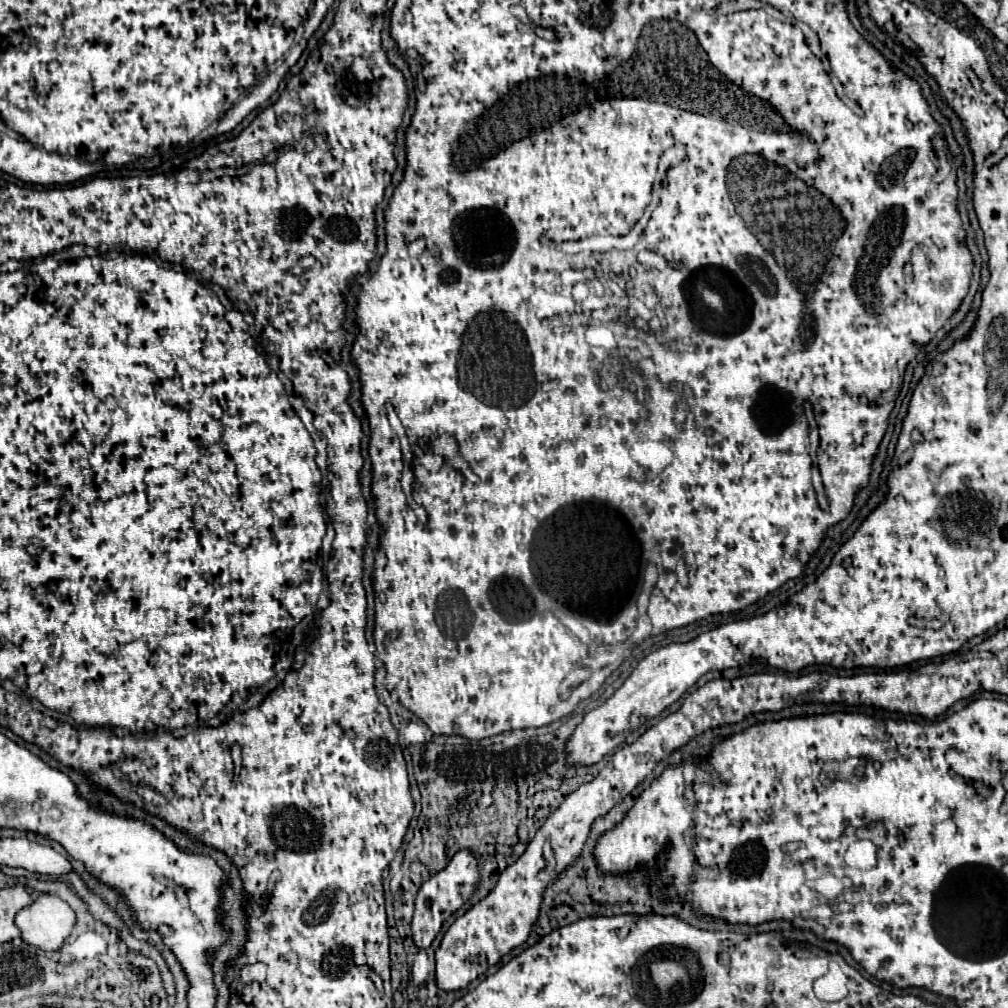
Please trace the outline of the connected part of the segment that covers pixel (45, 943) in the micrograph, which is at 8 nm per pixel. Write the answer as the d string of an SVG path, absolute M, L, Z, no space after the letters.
M40 893L36 901L16 915L22 939L38 949L56 951L76 925L74 909L56 895Z

